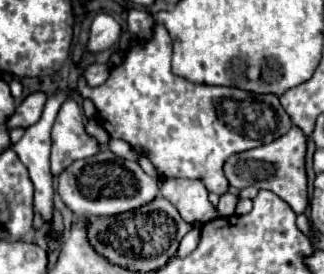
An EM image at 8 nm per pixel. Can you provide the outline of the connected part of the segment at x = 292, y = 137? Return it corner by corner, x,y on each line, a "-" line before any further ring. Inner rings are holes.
291,128
285,136
247,150
247,152
239,152
229,156
229,160
225,160
223,164
223,174
229,180
229,186
233,188
247,188
247,186
257,186
259,190
271,190
275,192
279,198
283,198
297,214
301,214
307,208
307,176
305,176
305,136
303,132
299,132
299,128

